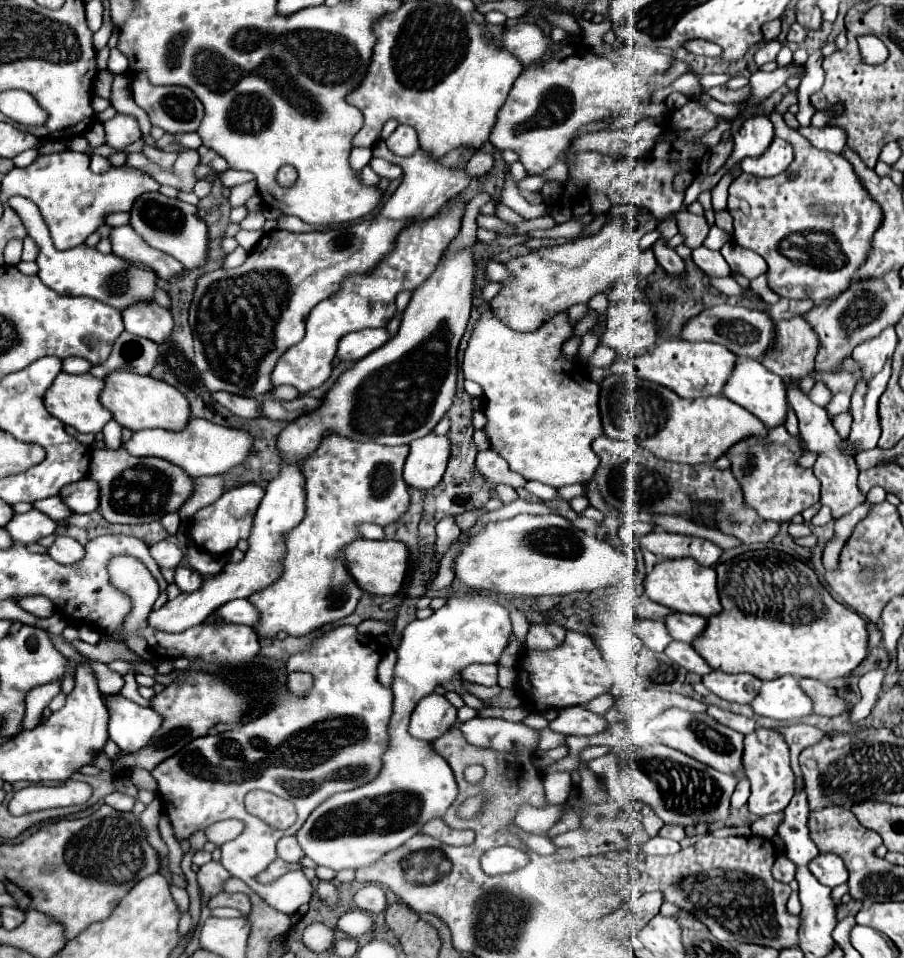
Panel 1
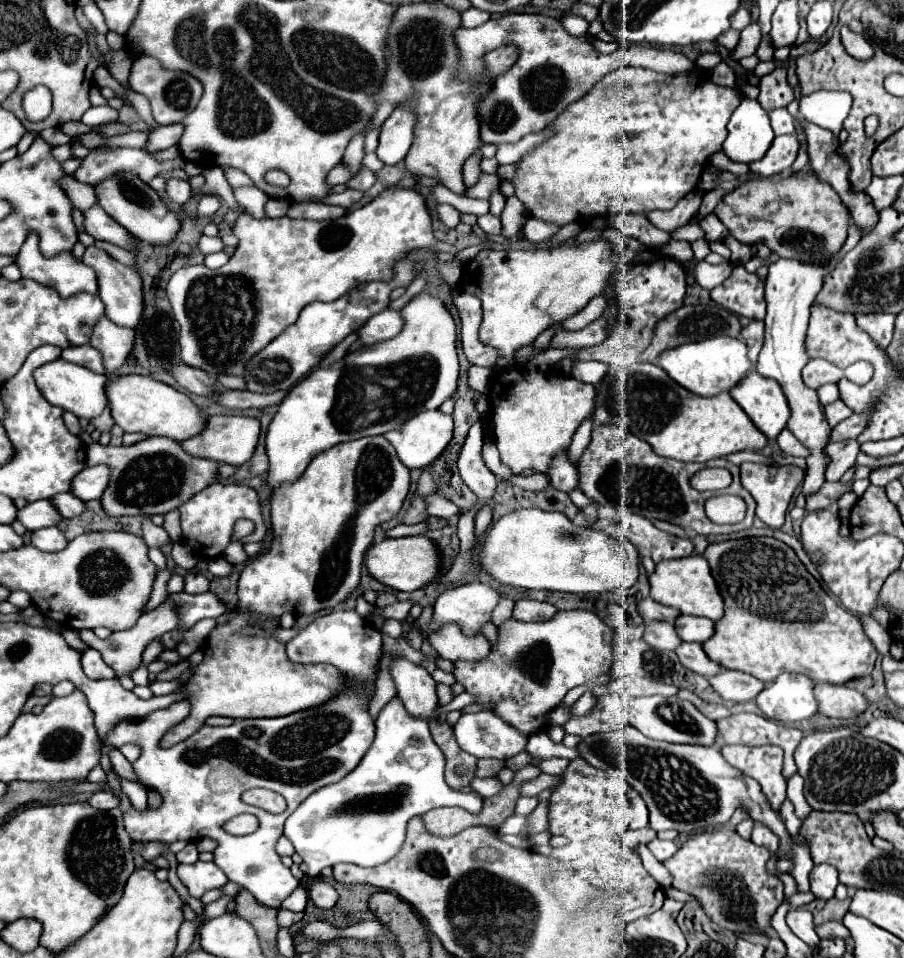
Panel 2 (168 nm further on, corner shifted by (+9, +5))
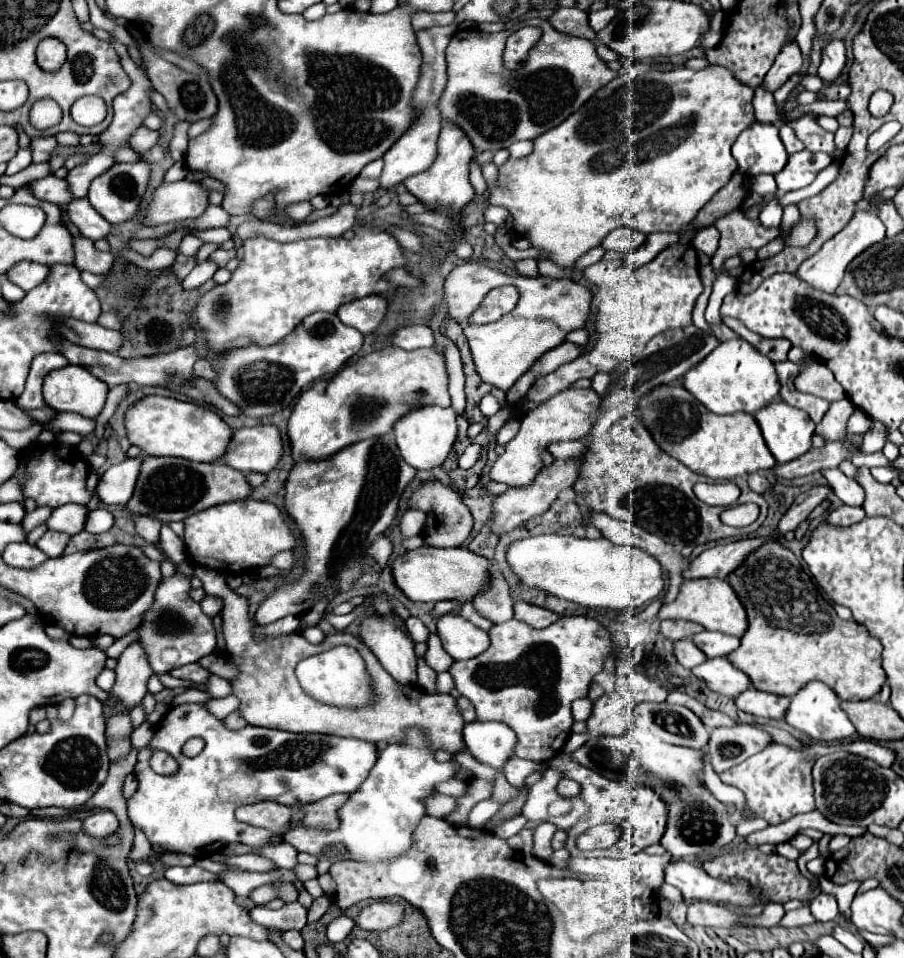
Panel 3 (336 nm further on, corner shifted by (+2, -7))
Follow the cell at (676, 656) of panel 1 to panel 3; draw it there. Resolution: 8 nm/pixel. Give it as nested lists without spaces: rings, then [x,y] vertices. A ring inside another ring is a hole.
[[[708,658],[704,664],[694,666],[692,674],[704,680],[712,692],[732,698],[750,688],[748,676],[744,676],[744,672],[734,668],[726,658]]]

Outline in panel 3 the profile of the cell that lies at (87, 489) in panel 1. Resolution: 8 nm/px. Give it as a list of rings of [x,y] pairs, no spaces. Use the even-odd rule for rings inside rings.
[[[126,458],[124,462],[108,468],[96,484],[96,496],[104,504],[126,504],[132,496],[138,468],[140,458]]]

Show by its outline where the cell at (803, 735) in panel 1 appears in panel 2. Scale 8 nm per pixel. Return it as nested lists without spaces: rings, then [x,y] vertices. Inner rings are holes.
[[[733,714],[725,720],[717,720],[717,746],[727,744],[747,744],[747,746],[765,746],[777,744],[785,750],[787,762],[793,762],[793,752],[801,742],[801,730],[773,722],[759,714]]]

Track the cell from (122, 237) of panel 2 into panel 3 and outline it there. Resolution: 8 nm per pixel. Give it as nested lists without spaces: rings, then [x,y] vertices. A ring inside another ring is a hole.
[[[86,198],[72,200],[72,204],[68,204],[68,216],[80,228],[82,236],[94,242],[108,238],[108,232],[112,230],[112,226],[88,204]]]

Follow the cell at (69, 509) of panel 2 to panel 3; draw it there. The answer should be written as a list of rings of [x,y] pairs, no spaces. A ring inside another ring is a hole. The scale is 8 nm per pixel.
[[[98,508],[98,510],[90,510],[88,512],[84,530],[92,532],[92,534],[100,534],[100,532],[106,532],[112,524],[114,524],[112,514],[108,510],[104,510],[104,508]]]

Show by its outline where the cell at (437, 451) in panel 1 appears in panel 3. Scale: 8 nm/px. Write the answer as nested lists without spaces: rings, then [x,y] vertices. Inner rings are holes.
[[[420,408],[416,412],[410,412],[408,416],[404,416],[404,420],[400,420],[400,424],[396,424],[394,436],[406,464],[416,470],[438,468],[448,458],[458,436],[456,414],[452,408]]]

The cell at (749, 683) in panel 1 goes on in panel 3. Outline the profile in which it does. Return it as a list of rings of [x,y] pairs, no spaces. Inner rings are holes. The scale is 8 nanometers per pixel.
[[[756,688],[744,690],[740,696],[734,698],[738,710],[748,712],[752,716],[762,716],[762,718],[782,718],[784,708],[788,708],[788,698],[778,696],[778,694],[768,694]]]

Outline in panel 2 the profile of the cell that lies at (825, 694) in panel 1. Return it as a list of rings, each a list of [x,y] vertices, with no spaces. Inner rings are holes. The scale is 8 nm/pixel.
[[[817,684],[815,698],[819,712],[829,718],[855,718],[869,706],[867,698],[861,692],[837,684]]]

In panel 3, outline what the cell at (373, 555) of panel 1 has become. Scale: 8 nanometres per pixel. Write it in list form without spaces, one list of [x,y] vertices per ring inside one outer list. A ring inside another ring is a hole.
[[[422,546],[408,550],[392,562],[392,576],[396,586],[412,602],[438,602],[438,600],[472,600],[488,582],[492,560],[478,556],[466,548],[434,548]]]

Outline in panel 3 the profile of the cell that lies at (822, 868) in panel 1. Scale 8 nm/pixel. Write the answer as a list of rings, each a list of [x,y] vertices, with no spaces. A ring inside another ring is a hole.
[[[818,894],[812,902],[810,902],[810,910],[814,914],[816,920],[820,922],[828,922],[834,920],[838,916],[838,902],[832,894]]]

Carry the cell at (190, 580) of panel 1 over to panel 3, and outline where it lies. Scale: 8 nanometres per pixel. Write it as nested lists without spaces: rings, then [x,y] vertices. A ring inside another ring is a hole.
[[[204,596],[204,600],[200,602],[204,614],[208,616],[216,616],[220,610],[222,610],[222,600],[216,598],[216,596]]]

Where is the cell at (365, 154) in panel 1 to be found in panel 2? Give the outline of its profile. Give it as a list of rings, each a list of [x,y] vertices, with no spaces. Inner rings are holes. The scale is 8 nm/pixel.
[[[339,164],[339,166],[335,166],[335,168],[329,172],[329,176],[327,176],[327,184],[329,184],[329,186],[345,184],[349,178],[351,178],[349,170],[347,170],[343,164]]]

